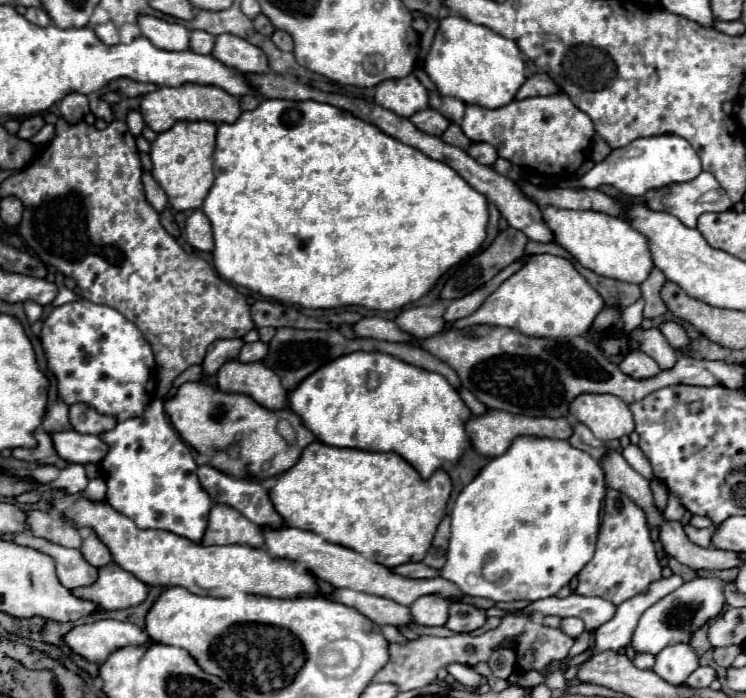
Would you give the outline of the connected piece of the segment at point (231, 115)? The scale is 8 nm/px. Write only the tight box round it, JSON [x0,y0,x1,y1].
[140,84,242,134]

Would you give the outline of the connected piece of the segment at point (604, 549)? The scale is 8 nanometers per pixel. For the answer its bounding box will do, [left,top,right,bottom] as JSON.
[574,488,662,604]

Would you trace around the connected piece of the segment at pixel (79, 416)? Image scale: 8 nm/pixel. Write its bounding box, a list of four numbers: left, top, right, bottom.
[70,402,118,434]

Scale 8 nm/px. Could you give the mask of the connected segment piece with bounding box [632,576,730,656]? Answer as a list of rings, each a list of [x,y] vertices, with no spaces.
[[[696,576],[690,582],[684,582],[680,588],[676,588],[674,592],[670,592],[668,596],[664,596],[662,600],[658,600],[654,606],[650,606],[642,616],[640,622],[632,634],[632,648],[636,652],[648,652],[648,654],[658,654],[662,648],[670,646],[670,644],[678,644],[678,642],[690,642],[692,634],[702,628],[708,620],[716,618],[724,604],[724,588],[726,584],[730,584],[730,580],[722,580],[716,576],[710,578],[700,578]]]

